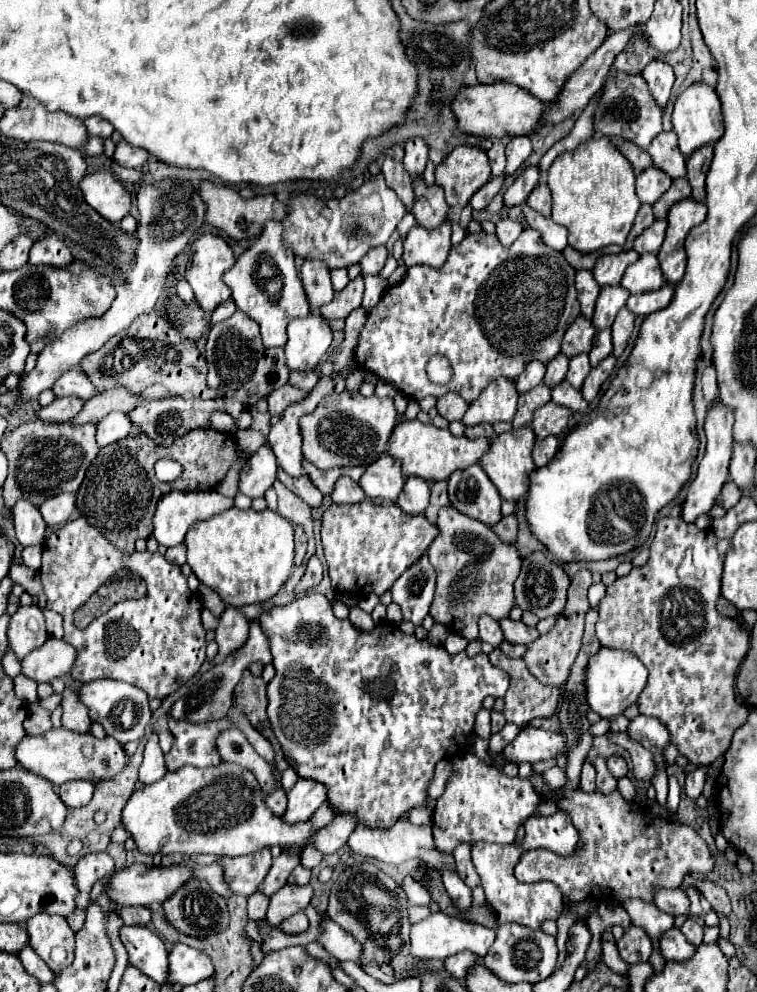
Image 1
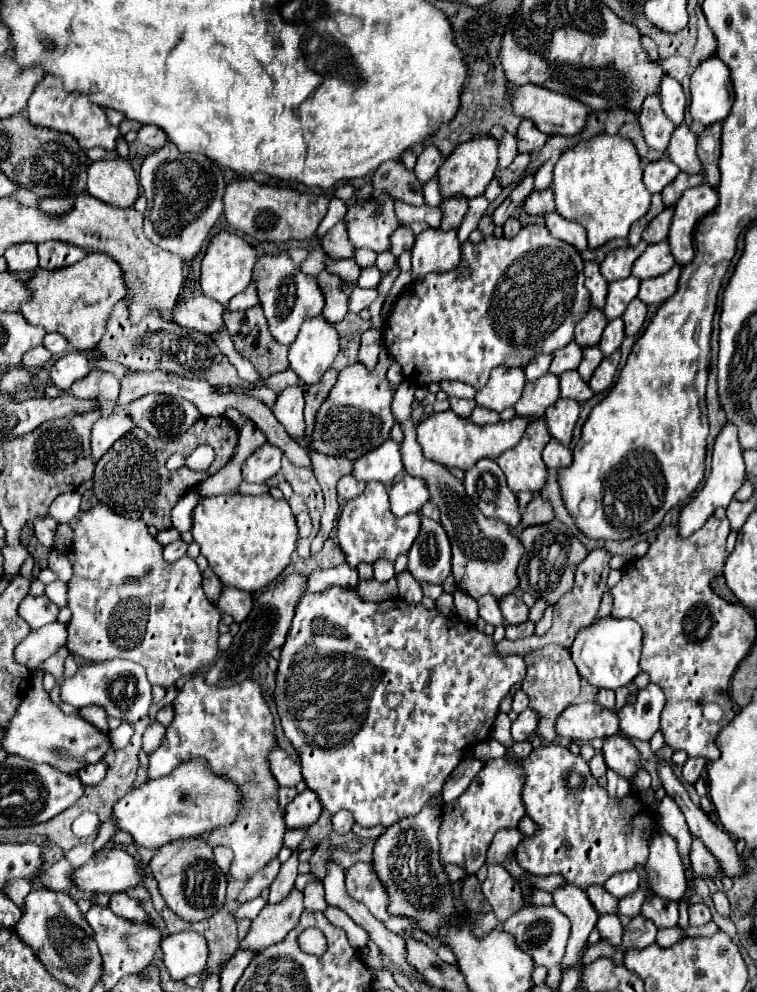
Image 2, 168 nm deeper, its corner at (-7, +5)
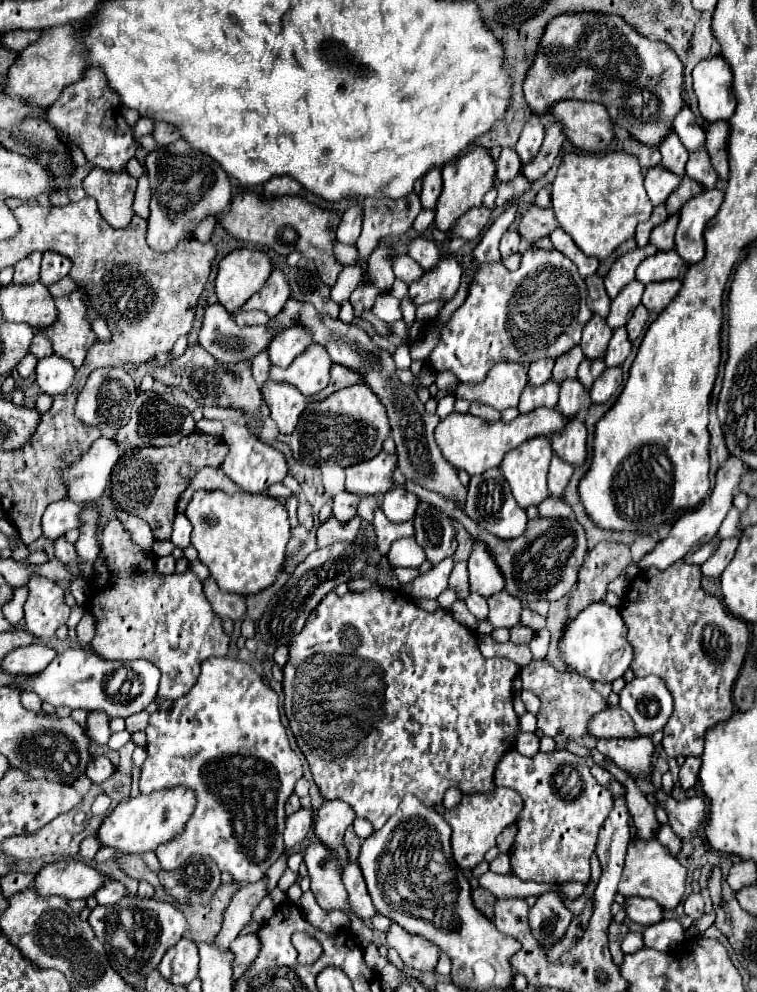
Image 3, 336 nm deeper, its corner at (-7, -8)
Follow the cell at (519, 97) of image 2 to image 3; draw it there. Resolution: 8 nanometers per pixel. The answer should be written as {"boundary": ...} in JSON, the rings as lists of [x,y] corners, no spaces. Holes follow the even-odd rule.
{"boundary":[[[562,101],[550,113],[564,123],[568,141],[584,151],[602,153],[614,139],[614,123],[602,103]]]}

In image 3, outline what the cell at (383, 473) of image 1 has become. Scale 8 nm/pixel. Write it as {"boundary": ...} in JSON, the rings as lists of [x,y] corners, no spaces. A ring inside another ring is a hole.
{"boundary":[[[378,453],[370,461],[346,467],[346,491],[356,495],[386,493],[392,489],[392,473],[396,469],[396,455]]]}

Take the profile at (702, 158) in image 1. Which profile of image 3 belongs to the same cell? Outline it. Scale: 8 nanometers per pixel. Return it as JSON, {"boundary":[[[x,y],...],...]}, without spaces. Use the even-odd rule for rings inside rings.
{"boundary":[[[716,121],[710,123],[706,129],[706,151],[710,153],[712,165],[720,175],[720,183],[718,189],[724,189],[726,181],[728,181],[728,121]]]}

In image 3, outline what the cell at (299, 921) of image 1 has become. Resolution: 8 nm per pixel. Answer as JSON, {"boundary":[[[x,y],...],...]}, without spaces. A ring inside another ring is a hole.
{"boundary":[[[310,841],[304,863],[312,879],[312,893],[322,909],[344,909],[346,907],[346,889],[340,881],[342,865],[338,853],[328,849],[322,841]]]}

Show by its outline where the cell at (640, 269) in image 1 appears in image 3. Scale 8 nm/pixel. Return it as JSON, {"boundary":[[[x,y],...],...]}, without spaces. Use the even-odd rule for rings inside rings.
{"boundary":[[[658,251],[656,255],[648,257],[636,273],[636,279],[642,281],[644,285],[654,283],[654,281],[666,281],[666,279],[676,279],[680,275],[680,269],[684,267],[684,261],[678,257],[678,253],[672,251]]]}

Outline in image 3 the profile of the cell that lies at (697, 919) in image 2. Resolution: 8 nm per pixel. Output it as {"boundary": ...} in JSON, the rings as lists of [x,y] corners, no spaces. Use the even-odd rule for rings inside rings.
{"boundary":[[[690,893],[686,897],[686,901],[684,901],[684,911],[692,921],[696,921],[700,915],[704,915],[704,899],[702,899],[702,895],[700,893]]]}

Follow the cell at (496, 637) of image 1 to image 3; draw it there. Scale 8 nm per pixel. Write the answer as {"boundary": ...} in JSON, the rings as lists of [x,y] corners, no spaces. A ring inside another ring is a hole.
{"boundary":[[[468,593],[468,597],[466,597],[466,605],[468,605],[468,609],[470,609],[470,613],[472,615],[476,615],[480,621],[484,621],[486,619],[486,609],[488,609],[488,603],[486,603],[486,599],[482,597],[482,595],[478,595],[478,593]]]}

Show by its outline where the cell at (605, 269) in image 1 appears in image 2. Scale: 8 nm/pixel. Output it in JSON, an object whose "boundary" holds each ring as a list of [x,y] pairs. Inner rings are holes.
{"boundary":[[[642,240],[638,246],[628,246],[628,248],[618,248],[612,250],[604,262],[600,264],[600,272],[608,282],[620,280],[620,278],[628,278],[632,264],[644,254],[644,250],[648,248],[648,244]]]}

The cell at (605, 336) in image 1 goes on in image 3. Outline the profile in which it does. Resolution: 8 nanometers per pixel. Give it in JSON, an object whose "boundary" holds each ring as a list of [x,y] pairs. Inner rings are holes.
{"boundary":[[[620,327],[620,329],[616,329],[614,335],[612,335],[612,341],[610,341],[610,345],[608,345],[608,351],[606,351],[604,361],[606,361],[608,367],[612,367],[612,365],[622,365],[624,359],[630,355],[630,351],[632,351],[632,343],[630,343],[630,339],[628,339],[628,333],[626,333],[624,327]]]}

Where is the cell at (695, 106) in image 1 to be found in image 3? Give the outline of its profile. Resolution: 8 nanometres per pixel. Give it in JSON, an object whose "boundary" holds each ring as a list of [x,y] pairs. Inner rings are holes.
{"boundary":[[[722,55],[702,59],[694,71],[694,91],[700,103],[700,113],[708,123],[726,121],[736,109],[732,89],[732,71]]]}

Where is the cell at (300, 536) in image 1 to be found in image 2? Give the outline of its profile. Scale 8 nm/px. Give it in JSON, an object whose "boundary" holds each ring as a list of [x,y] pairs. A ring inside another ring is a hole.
{"boundary":[[[300,512],[296,516],[296,522],[298,522],[298,530],[300,530],[300,538],[308,538],[310,530],[312,530],[312,524],[310,524],[310,516],[308,512]]]}

